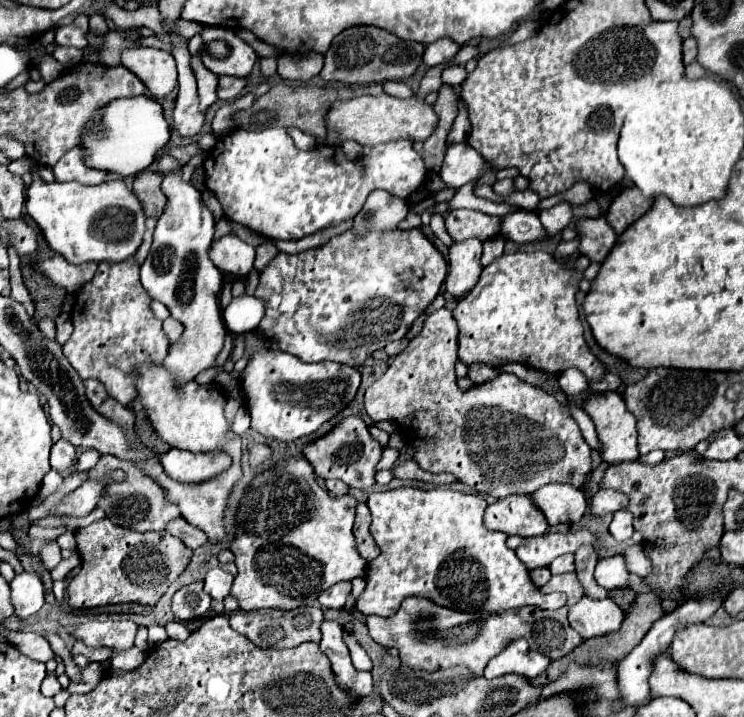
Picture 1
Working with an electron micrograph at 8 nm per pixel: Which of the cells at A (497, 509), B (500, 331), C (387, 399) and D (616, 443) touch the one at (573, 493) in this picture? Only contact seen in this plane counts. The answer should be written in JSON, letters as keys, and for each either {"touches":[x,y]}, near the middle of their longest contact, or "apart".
{"A":{"touches":[539,509]},"B":"apart","C":{"touches":[559,483]},"D":"apart"}

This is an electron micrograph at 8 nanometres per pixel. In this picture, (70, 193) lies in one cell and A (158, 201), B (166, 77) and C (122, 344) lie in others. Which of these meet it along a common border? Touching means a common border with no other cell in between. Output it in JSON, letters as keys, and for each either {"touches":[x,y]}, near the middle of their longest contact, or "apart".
{"A":{"touches":[138,200]},"B":"apart","C":{"touches":[116,261]}}

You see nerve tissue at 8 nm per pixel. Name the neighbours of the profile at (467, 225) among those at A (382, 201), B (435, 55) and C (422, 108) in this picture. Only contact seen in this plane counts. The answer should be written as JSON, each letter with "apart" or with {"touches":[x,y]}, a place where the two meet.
{"A":"apart","B":"apart","C":"apart"}

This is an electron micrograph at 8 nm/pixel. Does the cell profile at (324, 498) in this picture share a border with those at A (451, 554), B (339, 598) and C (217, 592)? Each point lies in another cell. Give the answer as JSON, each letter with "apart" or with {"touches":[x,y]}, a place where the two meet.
{"A":{"touches":[365,569]},"B":{"touches":[331,586]},"C":{"touches":[231,585]}}

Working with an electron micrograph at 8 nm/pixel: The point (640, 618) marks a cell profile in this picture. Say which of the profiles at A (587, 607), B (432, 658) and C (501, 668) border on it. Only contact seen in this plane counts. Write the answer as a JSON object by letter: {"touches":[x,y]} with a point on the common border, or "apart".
{"A":{"touches":[609,632]},"B":{"touches":[569,652]},"C":{"touches":[543,672]}}

